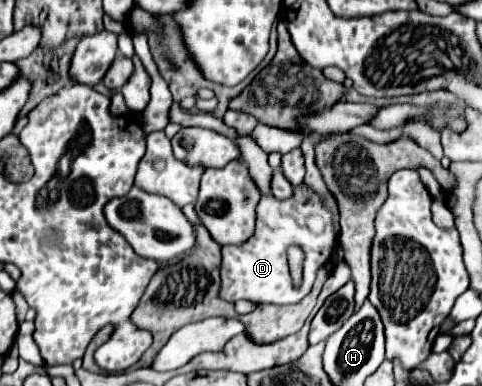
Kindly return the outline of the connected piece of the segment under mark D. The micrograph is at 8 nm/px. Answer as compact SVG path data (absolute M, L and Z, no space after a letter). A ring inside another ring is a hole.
M300 185L294 187L294 195L288 201L280 201L272 195L262 195L256 215L258 215L256 233L246 243L222 247L220 297L224 301L248 299L252 303L274 303L274 305L288 305L302 301L302 297L306 297L308 291L312 289L318 267L328 263L330 259L330 249L336 241L332 227L332 213L324 207L320 197L308 185ZM294 243L300 245L306 255L304 281L300 289L292 287L286 261L286 247Z

